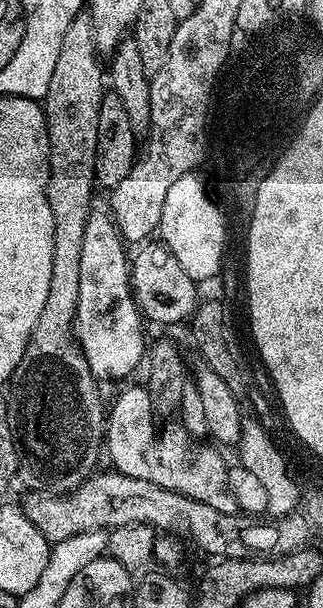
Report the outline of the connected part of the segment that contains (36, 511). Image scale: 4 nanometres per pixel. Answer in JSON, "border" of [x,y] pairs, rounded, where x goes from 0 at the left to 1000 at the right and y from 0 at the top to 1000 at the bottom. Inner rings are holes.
{"border":[[[359,775],[334,776],[294,778],[248,803],[207,816],[87,806],[71,811],[59,836],[158,896],[229,888],[226,883],[297,865],[313,870],[353,870],[443,859],[498,873],[517,873],[523,867],[548,873],[570,872],[560,844],[573,844],[573,831],[594,831],[604,822],[576,817],[563,809],[523,808],[514,799],[480,796],[474,791],[418,788]]]}

